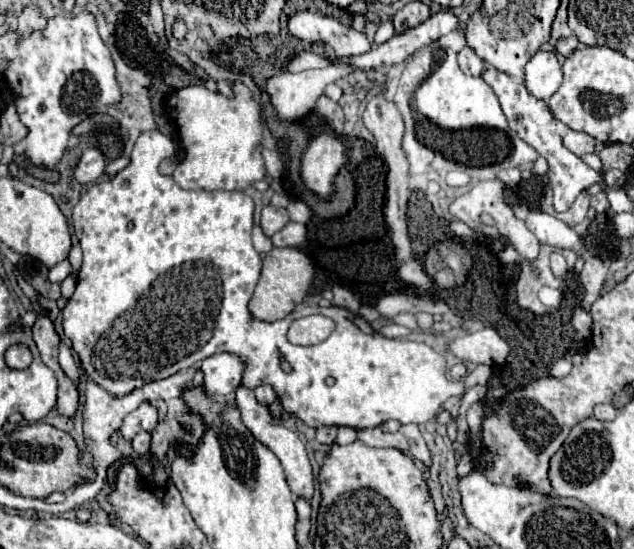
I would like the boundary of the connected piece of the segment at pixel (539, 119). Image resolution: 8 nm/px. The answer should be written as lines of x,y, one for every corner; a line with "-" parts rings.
486,63
486,71
482,73
482,79
498,95
510,129
514,129
528,145
532,145
542,157
546,157
548,167
550,167
546,177
548,177
550,189
554,193
554,209
556,209
556,212
565,212
570,208
568,206
564,211
560,211
560,205
570,205
576,199
576,189
586,189
594,183
604,183
598,171
588,167
580,157
576,157
574,153
570,153
562,145
562,137
556,133
556,123
558,123
556,117
552,115
550,107
542,99
536,99
534,95
528,93
525,85
525,75
524,79
516,79
516,77
506,75
506,73
500,73
498,69

